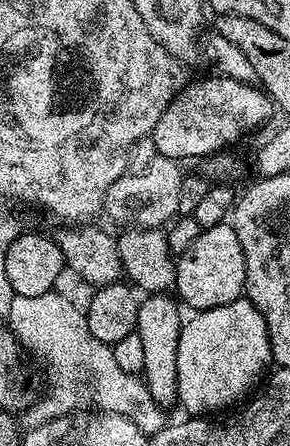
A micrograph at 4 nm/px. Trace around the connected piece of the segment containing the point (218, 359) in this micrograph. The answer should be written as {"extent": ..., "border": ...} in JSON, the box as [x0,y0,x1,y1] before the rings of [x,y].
{"extent":[177,299,272,415],"border":[[[240,299],[233,303],[225,303],[225,307],[213,307],[212,309],[198,310],[191,318],[188,316],[183,322],[183,330],[181,331],[181,339],[177,343],[177,395],[179,396],[178,404],[183,405],[184,414],[187,415],[219,415],[222,409],[230,407],[234,401],[242,402],[248,396],[247,392],[260,381],[261,378],[268,372],[267,365],[272,364],[271,360],[271,340],[269,339],[269,331],[265,319],[261,315],[261,311],[257,311],[257,307],[246,299]]]}

